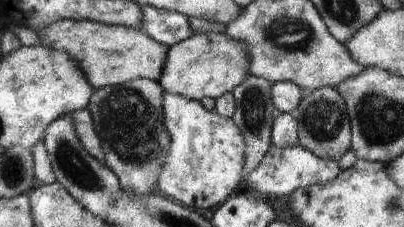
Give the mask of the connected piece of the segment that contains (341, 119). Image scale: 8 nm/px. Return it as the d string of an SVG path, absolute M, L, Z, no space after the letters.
M322 87L305 92L300 104L289 112L298 126L298 142L316 157L339 161L351 150L351 117L346 100L335 88Z

